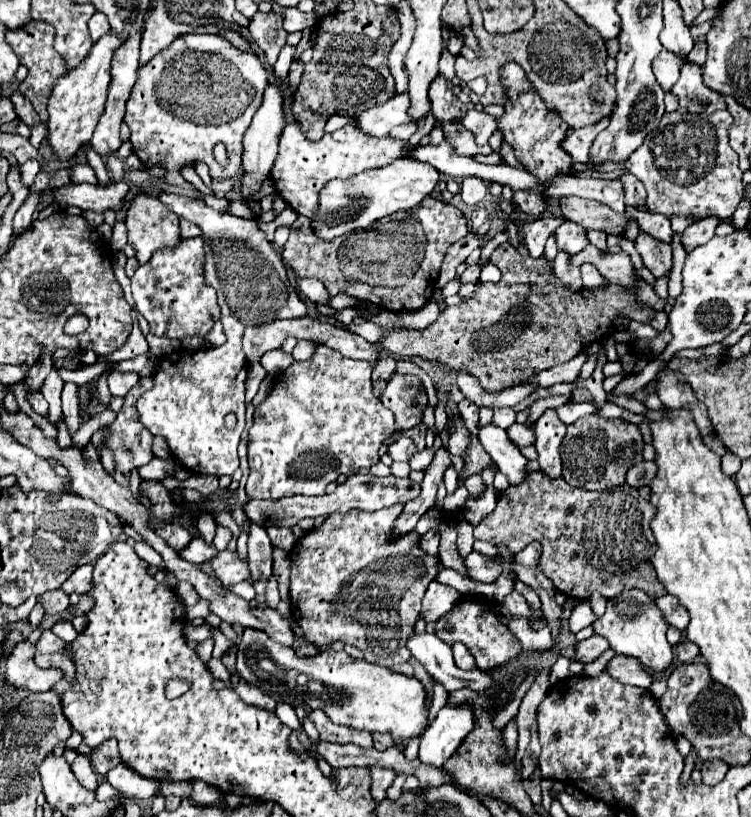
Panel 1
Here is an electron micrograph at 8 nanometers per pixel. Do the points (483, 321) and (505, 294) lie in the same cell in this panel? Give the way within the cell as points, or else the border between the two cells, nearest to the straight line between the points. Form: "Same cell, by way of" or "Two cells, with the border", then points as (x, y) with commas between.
Same cell, by way of (497, 313)

